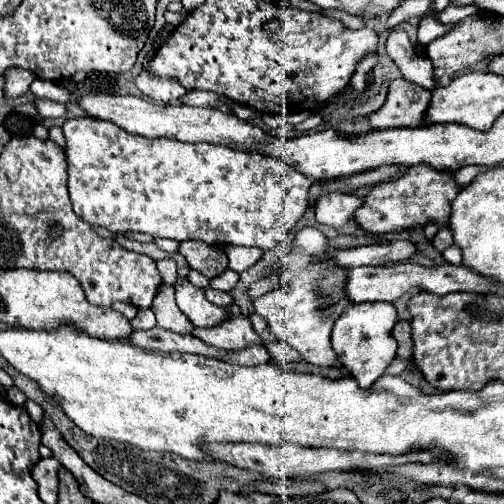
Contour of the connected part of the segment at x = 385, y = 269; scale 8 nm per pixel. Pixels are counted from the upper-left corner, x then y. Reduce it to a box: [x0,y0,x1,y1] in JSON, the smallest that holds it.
[346,264,494,302]

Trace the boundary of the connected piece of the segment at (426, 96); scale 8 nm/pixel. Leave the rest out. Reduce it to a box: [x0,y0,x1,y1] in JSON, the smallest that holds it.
[368,78,430,130]

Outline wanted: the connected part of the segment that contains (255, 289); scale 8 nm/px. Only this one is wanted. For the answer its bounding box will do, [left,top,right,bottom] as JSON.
[250,276,282,298]

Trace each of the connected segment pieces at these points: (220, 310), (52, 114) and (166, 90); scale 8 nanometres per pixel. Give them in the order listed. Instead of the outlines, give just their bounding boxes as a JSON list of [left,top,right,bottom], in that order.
[[176,278,230,328],[34,98,66,118],[136,68,186,104]]

